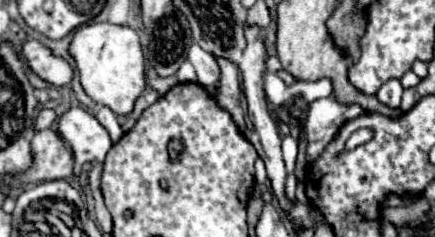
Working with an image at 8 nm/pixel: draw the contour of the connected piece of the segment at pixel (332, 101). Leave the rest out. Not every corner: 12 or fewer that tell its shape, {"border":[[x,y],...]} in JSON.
{"border":[[336,98],[310,104],[306,162],[314,162],[338,128],[360,116]]}

